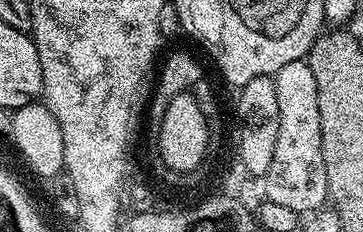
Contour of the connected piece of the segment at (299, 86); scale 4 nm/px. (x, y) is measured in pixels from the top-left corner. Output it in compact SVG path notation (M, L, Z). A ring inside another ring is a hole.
M307 58L282 65L274 78L278 89L278 142L274 144L274 161L270 161L268 174L262 179L265 196L267 201L274 201L277 205L301 213L315 213L330 199L326 165L322 159L317 82Z

